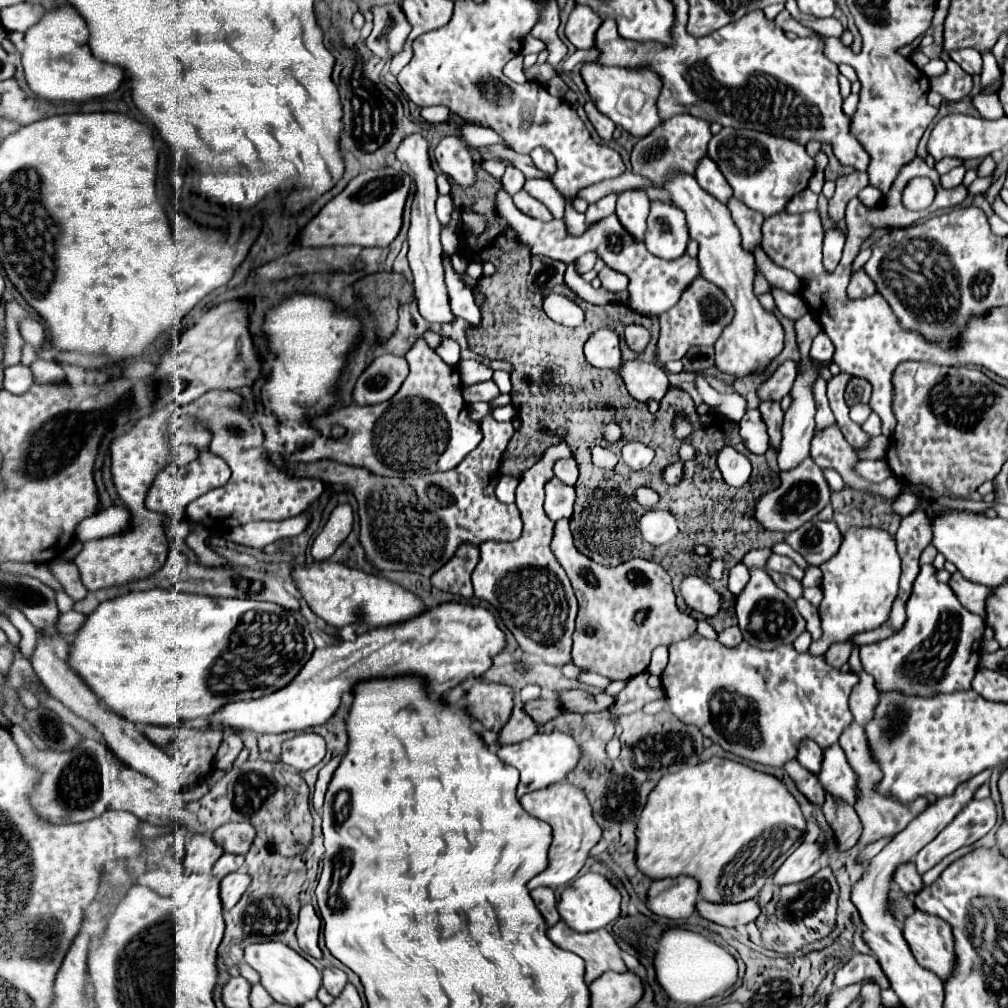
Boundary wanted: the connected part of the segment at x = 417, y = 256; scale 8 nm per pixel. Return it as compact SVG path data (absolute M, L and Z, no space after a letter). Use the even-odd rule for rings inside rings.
M408 135L402 145L396 151L396 157L402 165L402 171L408 173L416 183L416 193L412 199L412 213L410 213L410 229L408 229L408 263L414 275L414 291L418 299L420 315L428 321L452 321L452 311L448 305L448 291L444 285L444 267L442 267L442 245L440 245L440 221L434 211L434 203L438 197L436 191L436 171L432 169L430 157L428 157L428 141L422 135Z

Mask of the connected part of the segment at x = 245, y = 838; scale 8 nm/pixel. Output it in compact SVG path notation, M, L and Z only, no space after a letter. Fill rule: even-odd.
M228 823L218 827L212 833L212 839L216 845L224 849L224 853L236 853L236 855L246 855L256 831L250 827L250 823Z

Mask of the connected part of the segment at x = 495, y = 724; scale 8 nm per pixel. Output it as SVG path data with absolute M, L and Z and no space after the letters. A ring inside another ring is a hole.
M474 683L466 691L468 707L472 719L482 723L486 729L498 733L512 713L512 689L498 683Z

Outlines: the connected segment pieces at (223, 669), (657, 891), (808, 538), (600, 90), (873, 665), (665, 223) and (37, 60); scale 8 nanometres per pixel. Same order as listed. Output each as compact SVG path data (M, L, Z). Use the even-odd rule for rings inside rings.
M154 587L154 589L148 589L148 591L130 591L130 593L120 595L116 599L104 601L90 615L86 615L84 625L74 635L74 641L70 645L68 665L76 675L82 677L82 681L90 687L90 691L94 691L98 701L108 711L120 715L122 719L126 719L130 723L136 723L136 725L175 726L182 725L184 721L190 721L190 719L210 717L212 713L216 713L226 703L242 701L242 699L258 699L258 697L270 695L270 693L286 687L298 675L298 671L304 667L304 663L310 659L312 651L314 651L314 641L310 637L308 621L298 611L290 611L290 609L278 607L274 603L264 603L264 601L206 597L206 595L182 593L182 591L176 591L176 589L158 589L158 587Z
M690 877L660 879L654 881L646 905L652 913L666 919L686 919L694 913L694 903L698 897L698 883Z
M810 519L784 539L794 551L798 551L808 565L822 565L826 559L838 553L842 533L834 521Z
M586 63L582 65L582 77L584 83L588 85L588 93L594 105L632 137L642 139L664 123L656 107L662 89L662 79L656 71L650 71L648 67L624 69L624 67L608 67L600 63Z
M922 565L914 581L912 595L906 603L908 619L894 637L860 647L864 671L876 679L880 691L898 687L912 695L934 695L966 691L974 679L980 659L980 643L984 621L980 615L970 613L958 601L954 591L936 579L934 565Z
M652 201L648 213L648 227L644 233L646 249L660 259L674 259L686 251L688 245L686 219L670 203Z
M60 5L46 13L34 27L26 31L22 67L32 93L46 101L74 101L104 97L114 93L124 81L124 69L92 55L88 47L88 25L70 5Z

